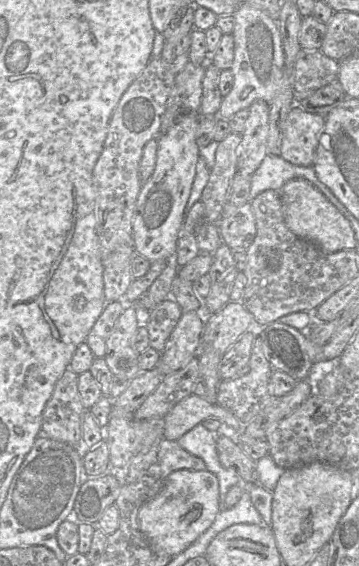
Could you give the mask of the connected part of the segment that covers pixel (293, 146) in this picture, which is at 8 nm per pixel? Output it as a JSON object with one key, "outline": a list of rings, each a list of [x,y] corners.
{"outline":[[[295,105],[285,120],[281,139],[281,157],[299,166],[313,166],[325,117]]]}

